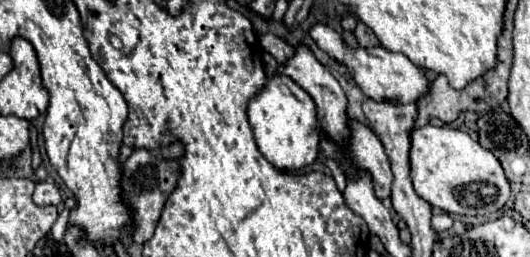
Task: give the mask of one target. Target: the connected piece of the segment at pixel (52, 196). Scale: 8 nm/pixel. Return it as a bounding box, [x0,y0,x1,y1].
[33,181,61,205]

